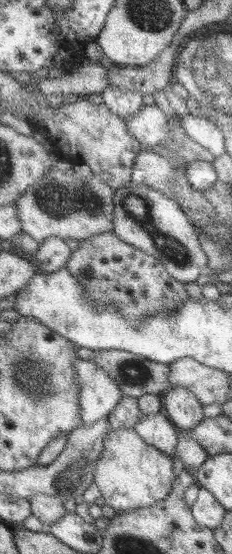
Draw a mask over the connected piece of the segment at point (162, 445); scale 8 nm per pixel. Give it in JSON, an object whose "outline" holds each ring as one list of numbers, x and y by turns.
{"outline":[[162,410,153,415,144,415,133,428,147,445,152,445,172,458,178,444,177,426]]}

